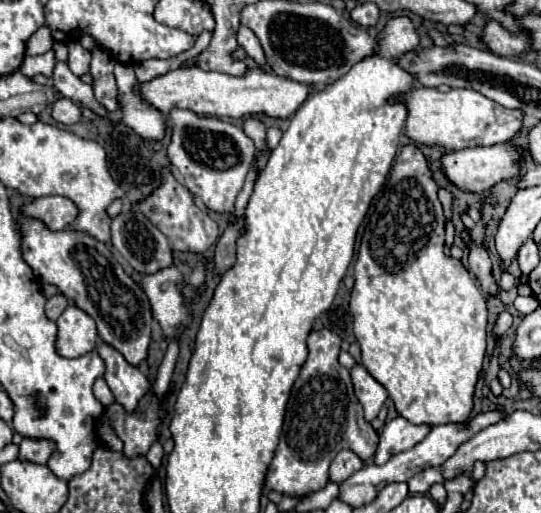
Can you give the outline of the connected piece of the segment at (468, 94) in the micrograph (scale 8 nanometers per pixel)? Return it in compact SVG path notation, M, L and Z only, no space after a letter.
M419 88L411 90L405 96L399 96L397 100L407 104L409 116L405 134L415 144L439 144L445 150L463 150L509 142L521 132L521 110L509 110L505 106L499 106L497 102L491 102L487 96L475 90L453 88L449 92L439 92L435 88Z

